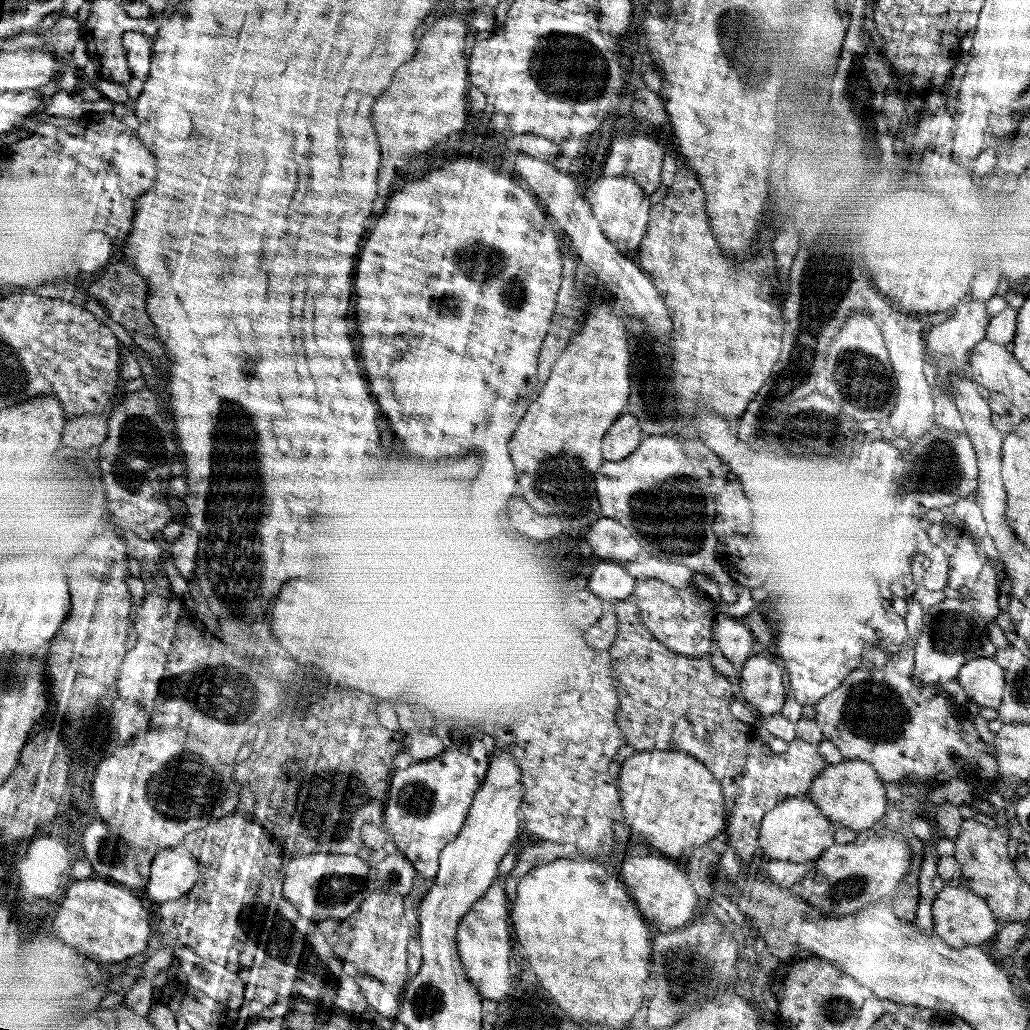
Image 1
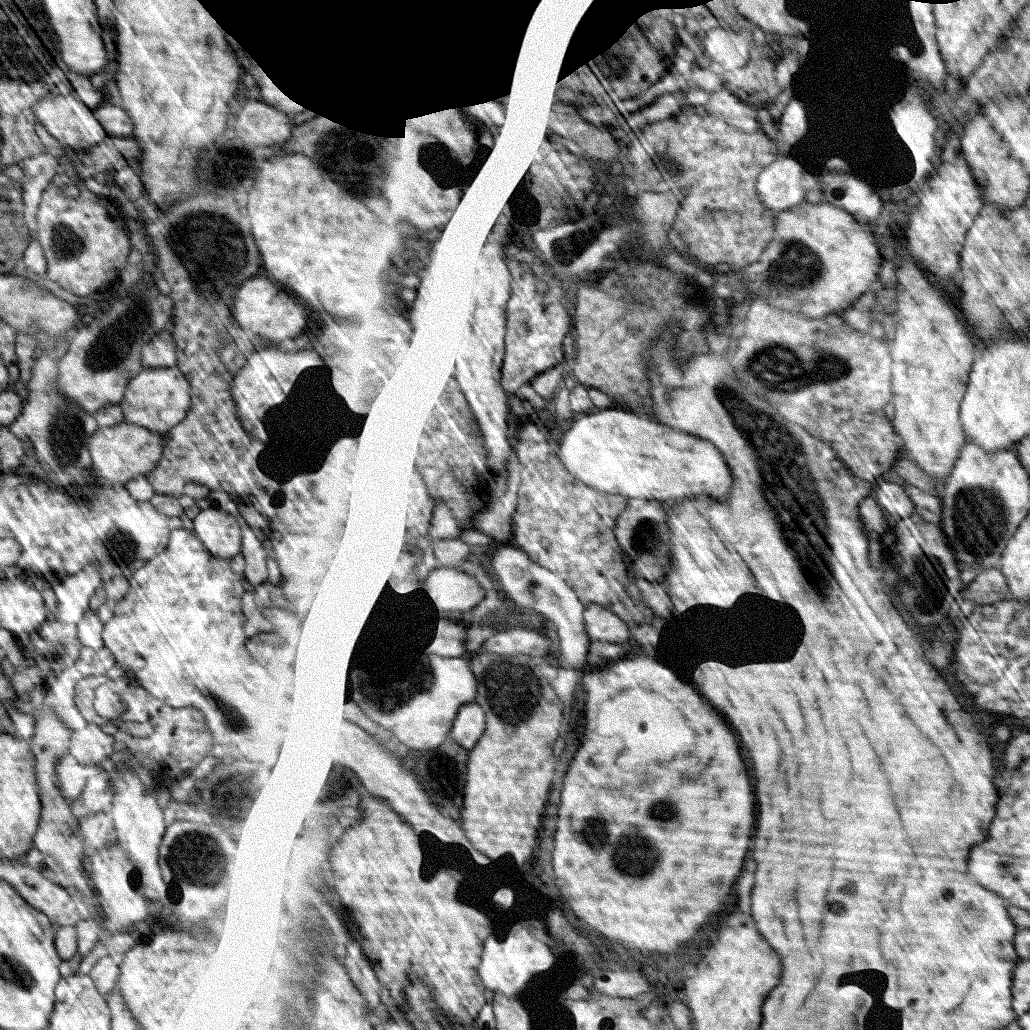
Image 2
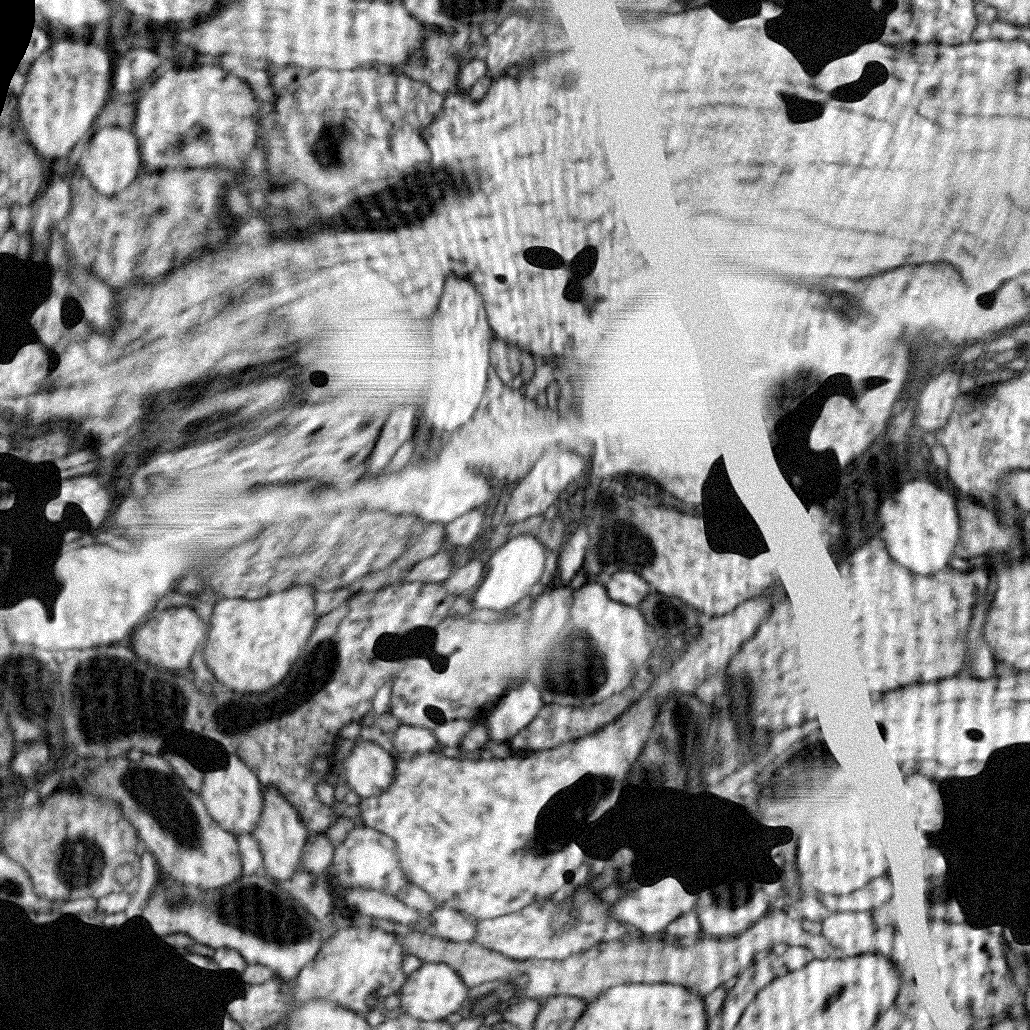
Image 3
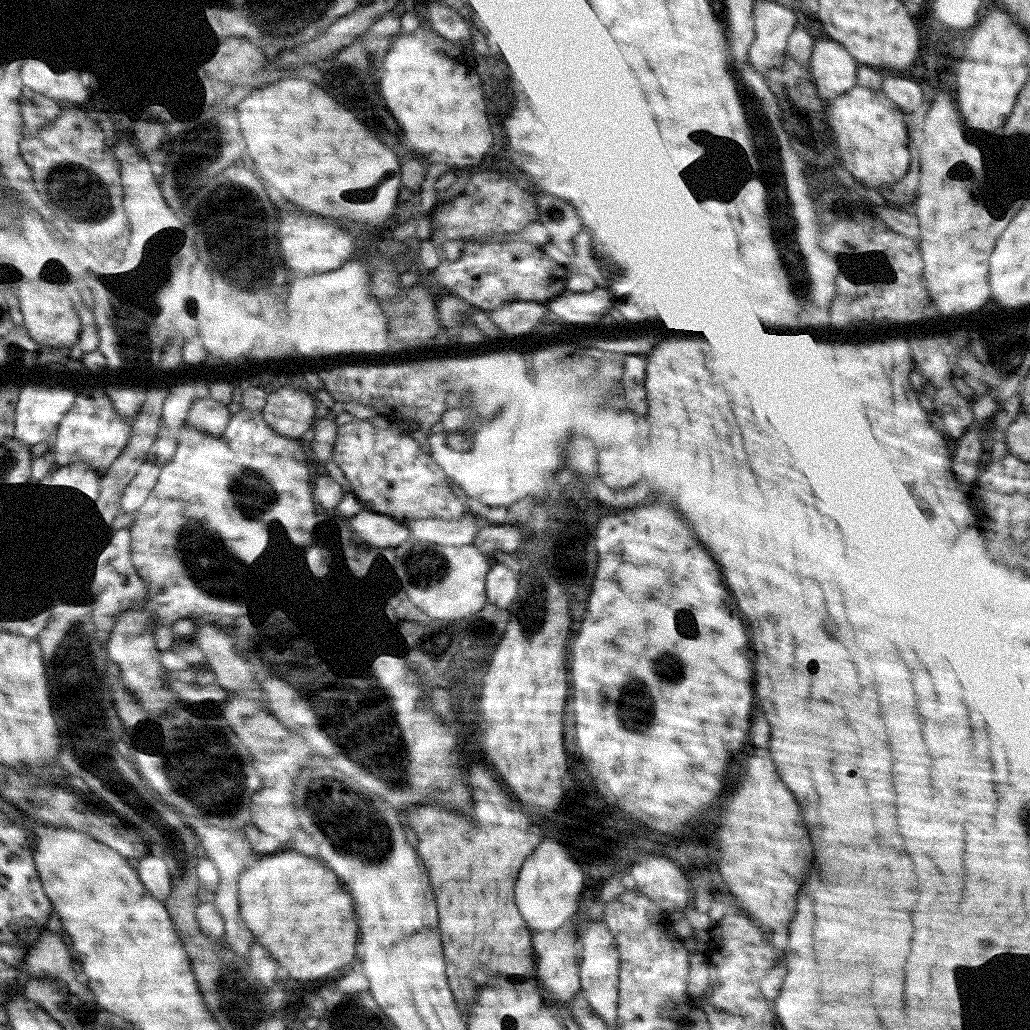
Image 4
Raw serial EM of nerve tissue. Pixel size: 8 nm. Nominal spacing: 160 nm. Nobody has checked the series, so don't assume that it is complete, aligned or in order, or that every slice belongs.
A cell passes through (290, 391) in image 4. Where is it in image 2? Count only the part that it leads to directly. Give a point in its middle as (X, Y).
(222, 534)

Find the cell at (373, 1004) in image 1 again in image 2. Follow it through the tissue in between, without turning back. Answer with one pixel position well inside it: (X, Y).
(492, 113)

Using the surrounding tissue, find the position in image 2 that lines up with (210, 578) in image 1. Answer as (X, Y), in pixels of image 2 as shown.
(815, 491)

